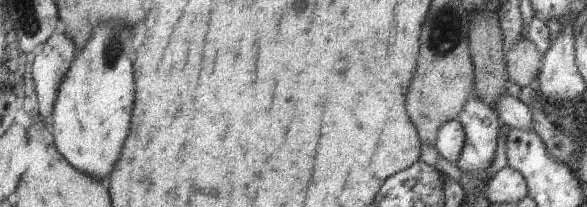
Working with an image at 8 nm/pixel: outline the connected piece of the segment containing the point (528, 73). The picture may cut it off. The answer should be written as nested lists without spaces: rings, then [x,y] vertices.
[[[521,37],[519,41],[504,54],[504,65],[509,81],[520,88],[531,85],[537,77],[542,53],[536,50],[531,41]]]

